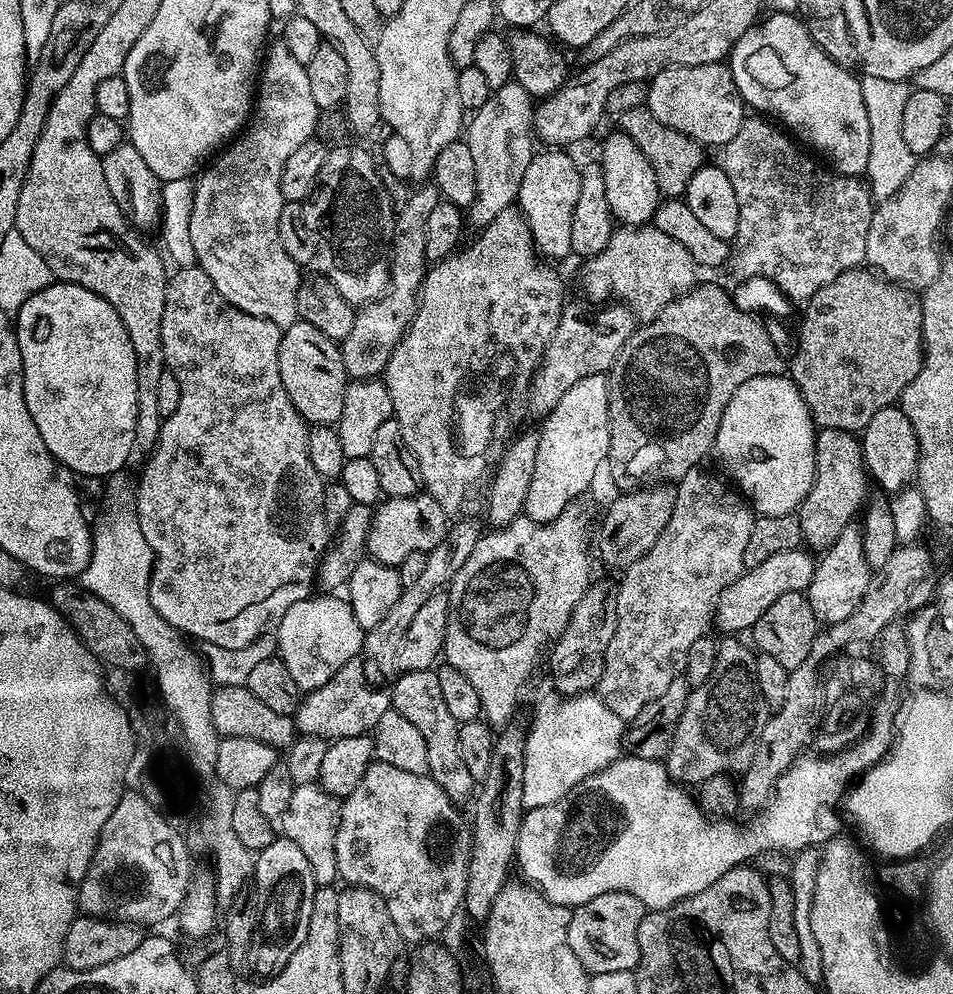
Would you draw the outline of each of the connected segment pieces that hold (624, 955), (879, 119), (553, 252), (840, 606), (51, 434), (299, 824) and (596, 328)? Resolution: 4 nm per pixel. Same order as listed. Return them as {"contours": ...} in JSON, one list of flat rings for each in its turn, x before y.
{"contours":[[[613,894,594,898,591,904,582,904,575,909,568,931,570,950,574,950,584,961,585,968,596,974,631,969,640,959,638,926,641,915,642,906,633,896]],[[860,76,862,102,866,102,866,119,870,122,870,162,866,173,866,183,877,201,890,198,900,189,902,182,918,163,917,157,902,142,902,109,906,106,910,88,905,81,890,78]],[[544,150,548,152,540,152,537,151,535,155,532,157,532,161,530,162,530,166,526,166,526,174,522,174,522,186,518,186,518,194,516,195,518,201,518,207,522,215,524,215,525,220,528,221,528,229,530,230,530,234,532,235,532,241,534,242,534,246,536,247,536,251,540,253,541,257,545,261,548,262,557,262,556,260,560,260,565,255,566,257,571,253,572,247,570,246,570,225,574,220,574,205,578,203,578,193,581,190,582,182,580,181,580,173,582,171,581,165,578,163,575,164,574,161,571,160,570,157,567,156,567,151,564,150]],[[855,523,848,524,833,544,823,549,821,556,824,557,816,560,816,569,806,595,817,621,827,626,842,622,842,618,850,618,850,614,858,610,862,598,874,583,874,572,869,568,864,553,864,533]],[[53,282,26,302,14,314,14,327,18,350,22,354,22,374,24,375,24,397,26,410,30,410,30,418,34,418,34,426,38,426,38,434,42,434,42,442,54,454,60,464,65,464,73,474,80,478,105,478,112,476,128,460,132,448,136,444,136,419,138,418,138,370,134,358,134,342,130,342,130,334,126,334,126,326,122,326,122,318,118,318,118,310,106,302,94,290,86,290,77,284]],[[319,783,298,784,290,798,290,806,286,806,286,814,278,821,283,835,290,842,295,842,306,854,306,862,310,862,310,870,314,870,317,885,332,886,338,880,338,858,336,857,336,835,340,825,341,797,332,796]],[[608,302,593,308,596,308,593,312,575,312,572,306,568,306,560,316,558,330,554,330,554,338,550,338,526,389,528,408,537,412,537,417,543,418,552,412,562,394,566,394,574,382,582,382,582,378,590,378,590,374,606,374,610,371,622,346,638,327,632,309,619,302]]]}

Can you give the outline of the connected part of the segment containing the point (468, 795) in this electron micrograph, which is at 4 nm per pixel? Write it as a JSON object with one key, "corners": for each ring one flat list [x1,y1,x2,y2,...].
{"corners":[[436,671,400,672,392,687,392,711,400,712,402,718,407,718,422,733,422,739,426,742,426,754,430,757,428,775,432,780,438,782,442,790,446,790,451,800,471,801,478,781,470,774,466,762,462,762,460,725,457,724,454,714,446,710,446,702,444,702]]}

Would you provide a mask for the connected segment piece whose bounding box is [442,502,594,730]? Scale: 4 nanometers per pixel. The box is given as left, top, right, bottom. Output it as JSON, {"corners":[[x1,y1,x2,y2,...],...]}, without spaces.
{"corners":[[573,502,565,506,562,514,545,524,539,524,526,515,517,516,516,520,510,522,504,528,488,530,481,535,479,542,474,546,470,558,462,565,462,570,452,579,446,591,448,594,448,621,446,622,446,642,444,643,443,659,454,670,466,674,466,679,474,685,474,690,478,690,480,699,480,711,483,719,487,721,493,729,500,730,505,726,511,725,516,716,516,711,520,708,520,699,524,696,524,691,528,688,528,683,532,680,532,675,536,672,536,667,540,664,540,655,545,655,546,649,560,637,566,630,570,622,570,616,574,614,574,606,582,598,582,594,587,590,590,581,593,579,592,560,594,564,594,552,588,549,588,543,594,540,594,520,588,513,588,508,584,502]]}

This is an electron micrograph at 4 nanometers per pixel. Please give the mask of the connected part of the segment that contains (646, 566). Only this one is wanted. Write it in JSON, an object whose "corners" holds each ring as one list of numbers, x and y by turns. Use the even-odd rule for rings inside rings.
{"corners":[[699,467,690,469,675,485,674,514,670,514,670,522,666,522,666,528,662,530,662,534,658,534,658,542,654,542,654,546,650,546,648,553,642,558,638,558,638,562,634,562,629,568,623,569,621,576,624,577,618,580,616,590,618,626,614,626,614,638,610,638,610,646,606,646,606,662,598,685,598,695,607,708,612,710,614,714,618,714,618,718,622,718,625,722,631,722,638,714,638,710,642,710,642,706,650,706,650,702,654,702,654,698,660,697,668,689,670,682,674,682,674,678,682,675,686,666,686,654,690,654,690,646,694,646,694,642,698,642,698,638,705,635,713,623,716,603,722,594,722,590,726,590,726,586,733,584,744,573,746,542,750,542,750,530,756,521,753,509,749,507,739,491,733,490,727,483,724,485,718,477,700,471]]}

